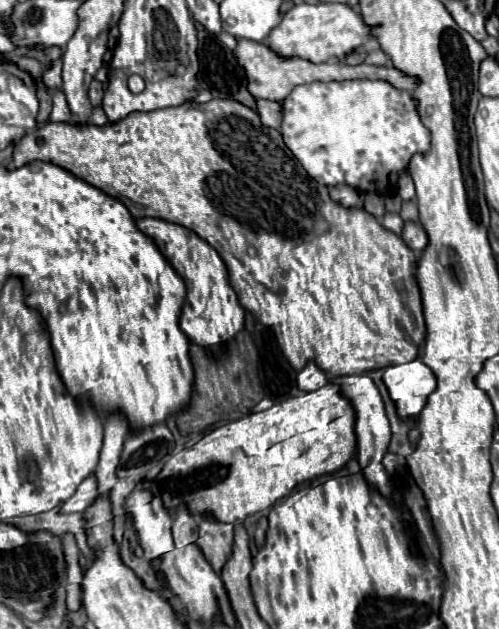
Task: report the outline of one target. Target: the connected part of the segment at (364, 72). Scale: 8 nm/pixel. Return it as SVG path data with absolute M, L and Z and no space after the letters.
M239 39L237 47L235 47L235 59L237 63L245 69L247 75L247 89L253 97L259 99L271 99L271 101L283 101L291 89L295 89L297 85L303 83L313 83L313 81L345 81L345 79L375 79L375 81L387 81L397 89L405 89L411 91L415 89L415 79L403 75L401 71L397 71L395 67L375 67L375 65L343 65L339 61L335 63L323 63L323 65L315 65L311 61L299 61L299 59L291 59L291 61L283 61L281 57L277 57L271 49L267 49L265 43L255 43L255 41L247 41L247 39Z

